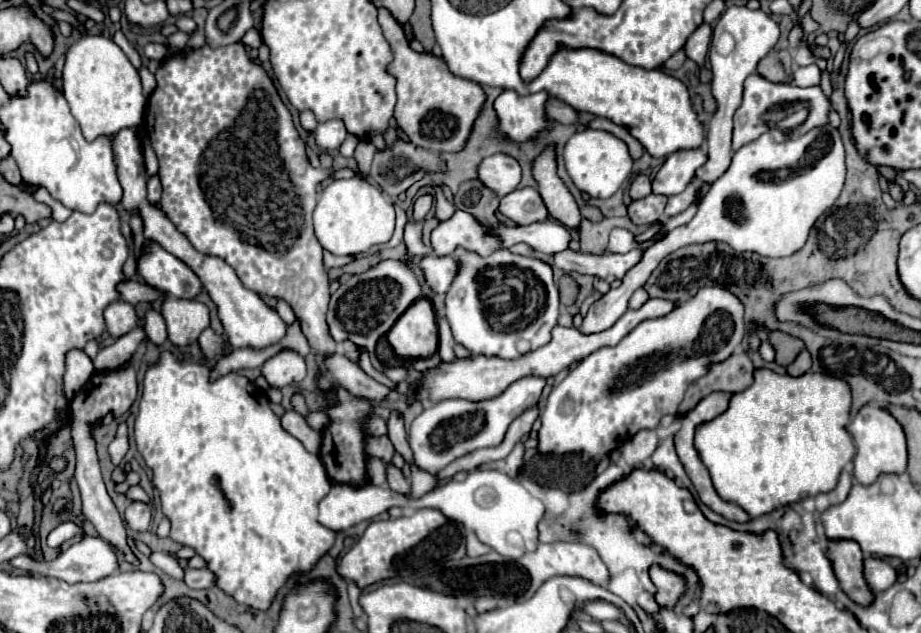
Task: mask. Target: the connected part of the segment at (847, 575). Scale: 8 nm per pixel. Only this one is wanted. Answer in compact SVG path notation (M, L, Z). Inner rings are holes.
M830 541L830 561L834 563L834 575L840 589L862 607L874 601L874 593L862 575L862 551L856 541Z

